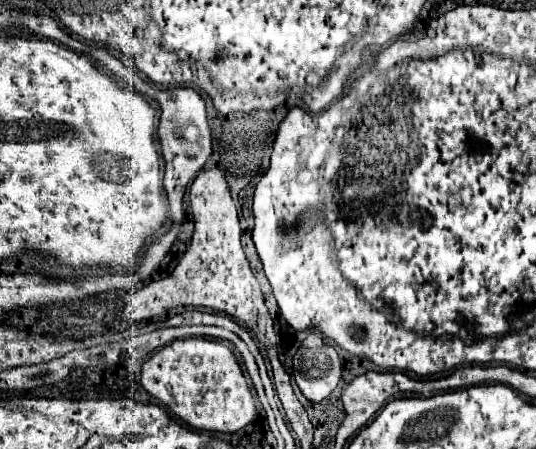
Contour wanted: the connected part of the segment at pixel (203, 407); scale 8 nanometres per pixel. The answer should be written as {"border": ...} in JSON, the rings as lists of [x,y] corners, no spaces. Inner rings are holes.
{"border":[[[202,337],[176,339],[142,365],[142,387],[174,415],[200,431],[234,433],[256,417],[256,403],[234,351]]]}

